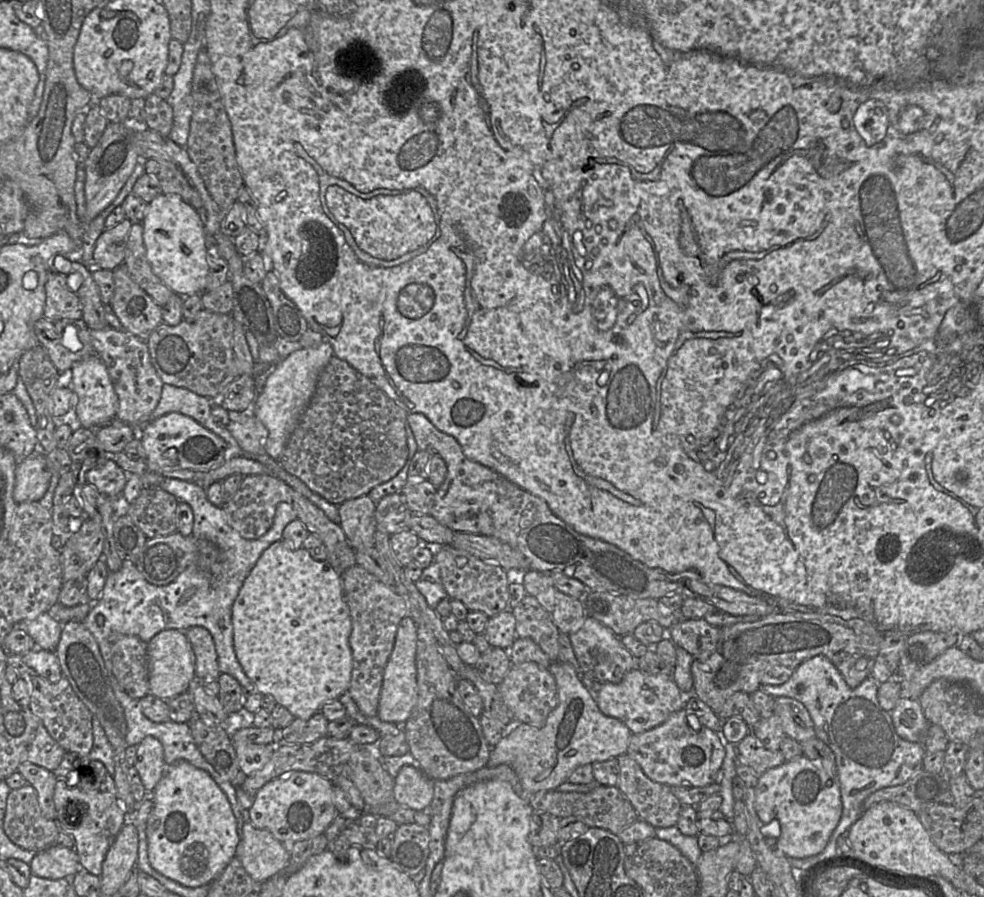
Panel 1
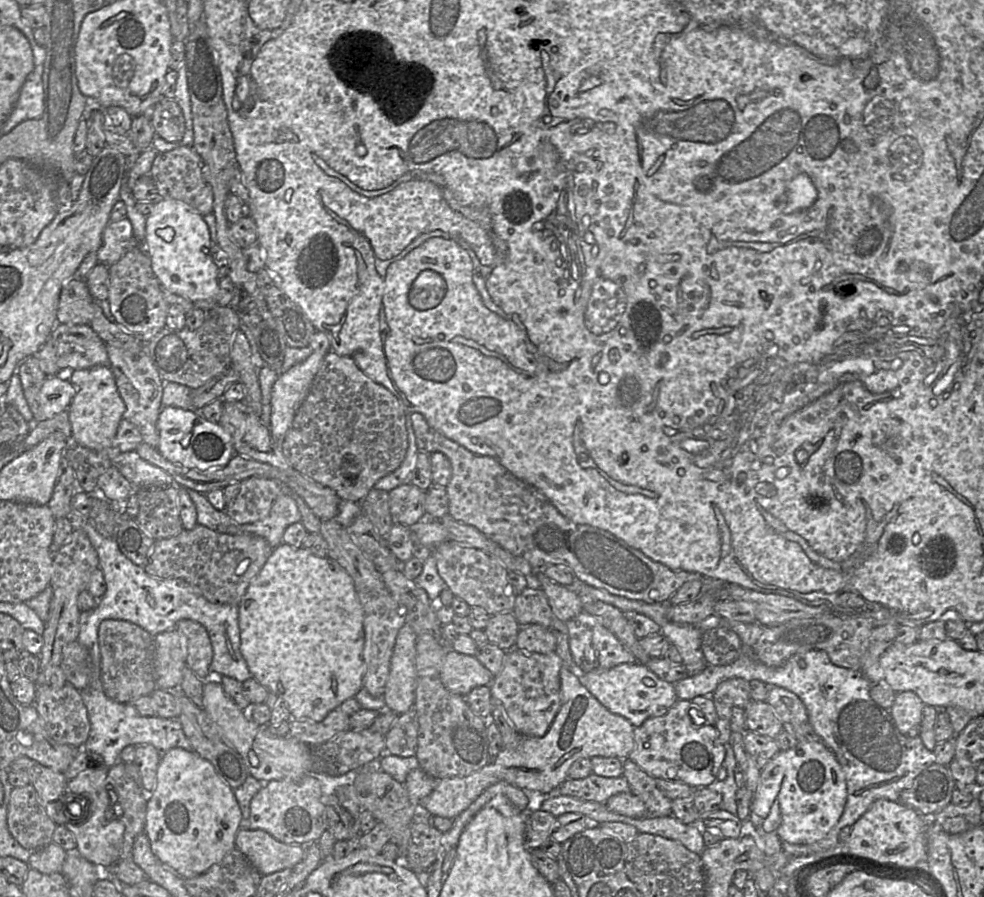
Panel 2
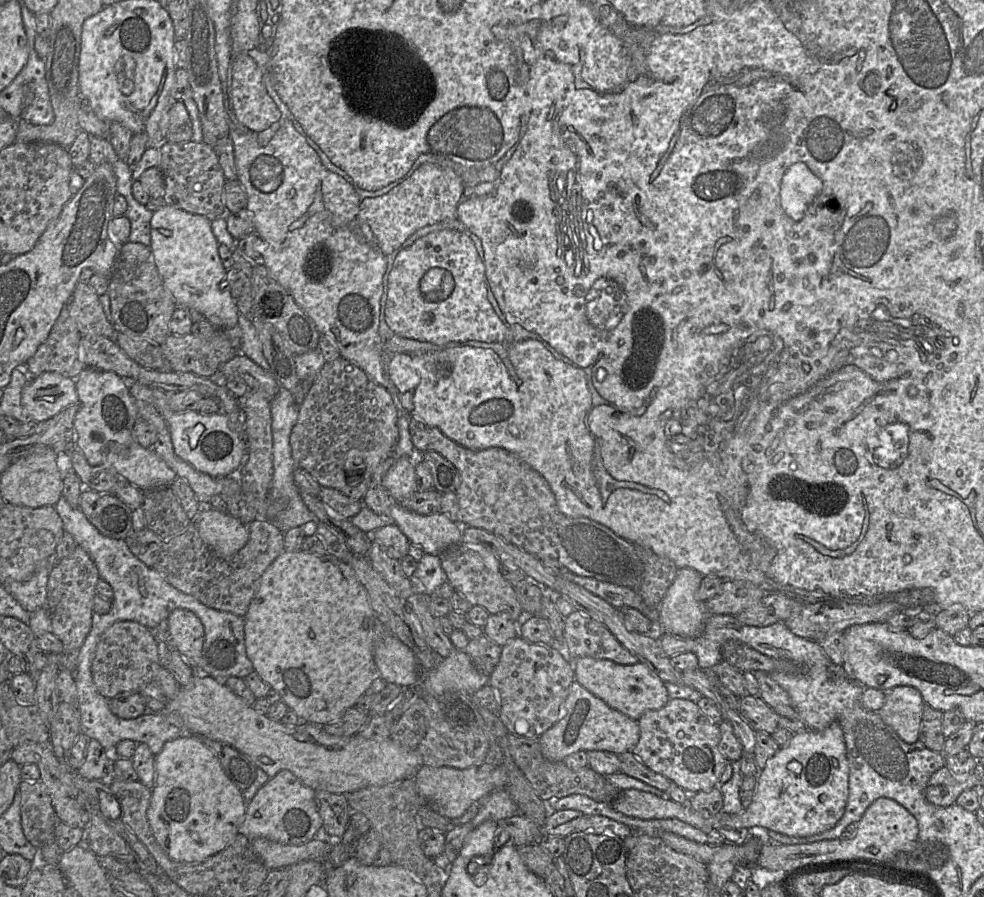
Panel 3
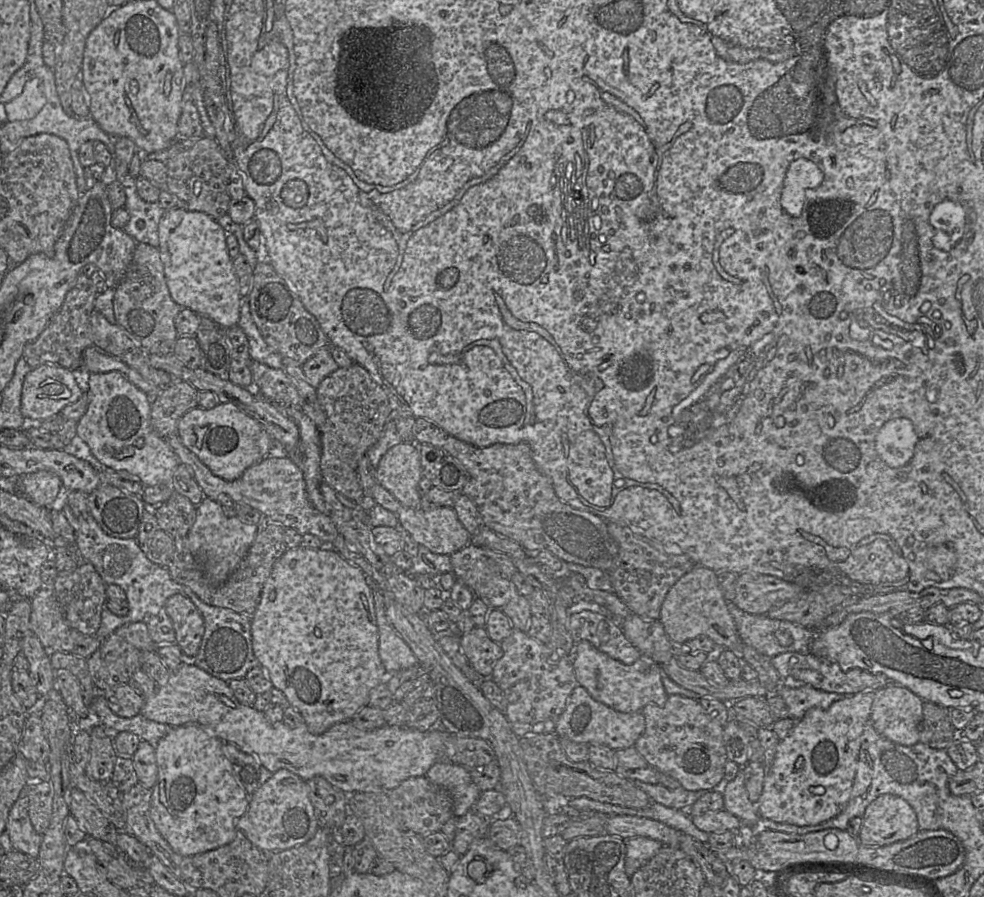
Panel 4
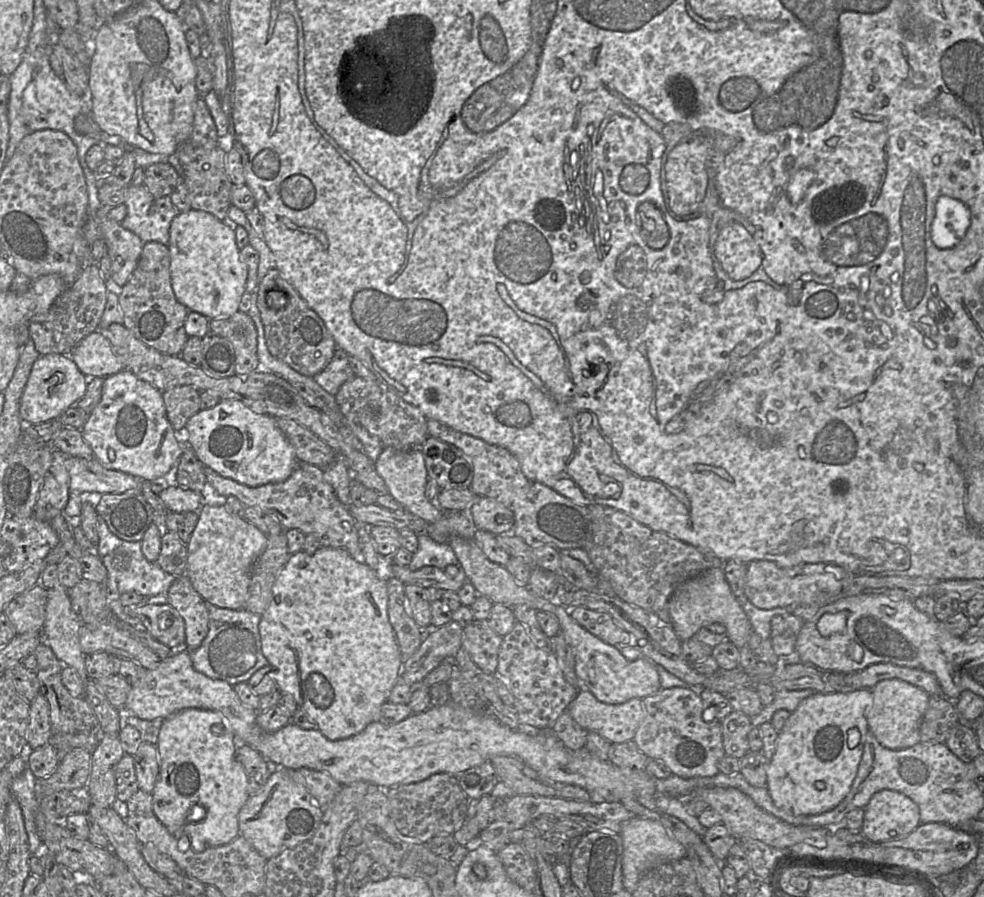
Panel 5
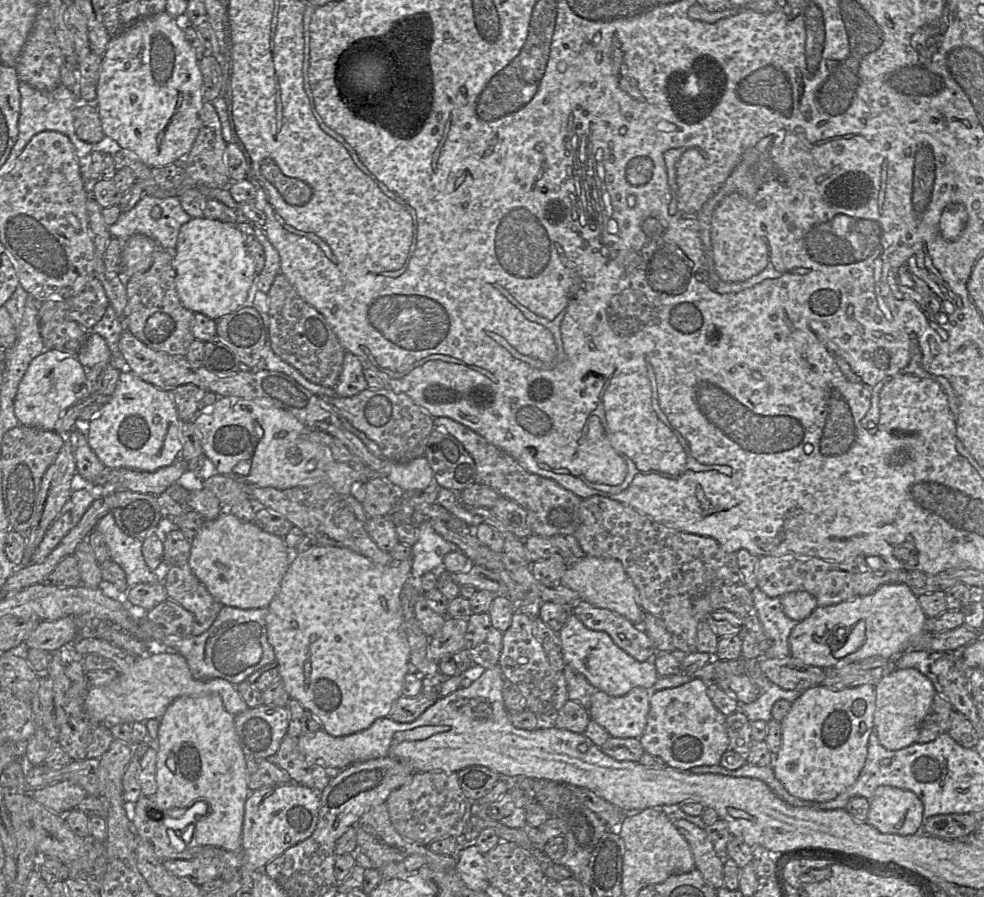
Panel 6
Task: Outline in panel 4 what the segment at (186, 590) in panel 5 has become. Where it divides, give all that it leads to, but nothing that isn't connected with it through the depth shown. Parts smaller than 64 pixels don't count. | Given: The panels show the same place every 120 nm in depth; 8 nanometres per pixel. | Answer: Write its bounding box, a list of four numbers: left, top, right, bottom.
[164,594,205,657]

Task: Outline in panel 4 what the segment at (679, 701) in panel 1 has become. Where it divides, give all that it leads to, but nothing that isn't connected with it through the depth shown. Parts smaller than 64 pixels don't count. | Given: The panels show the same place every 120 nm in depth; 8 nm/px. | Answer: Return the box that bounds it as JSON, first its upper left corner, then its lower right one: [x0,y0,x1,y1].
[573,640,668,713]

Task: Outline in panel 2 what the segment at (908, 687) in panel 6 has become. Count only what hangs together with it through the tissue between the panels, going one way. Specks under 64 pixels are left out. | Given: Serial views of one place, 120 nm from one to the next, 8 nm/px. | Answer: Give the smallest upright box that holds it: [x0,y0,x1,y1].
[889,691,924,738]

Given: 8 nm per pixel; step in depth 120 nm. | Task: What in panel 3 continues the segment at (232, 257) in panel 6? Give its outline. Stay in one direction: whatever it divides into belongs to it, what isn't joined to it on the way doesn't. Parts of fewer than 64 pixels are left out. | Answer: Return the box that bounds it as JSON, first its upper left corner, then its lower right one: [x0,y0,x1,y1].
[151,204,239,329]

